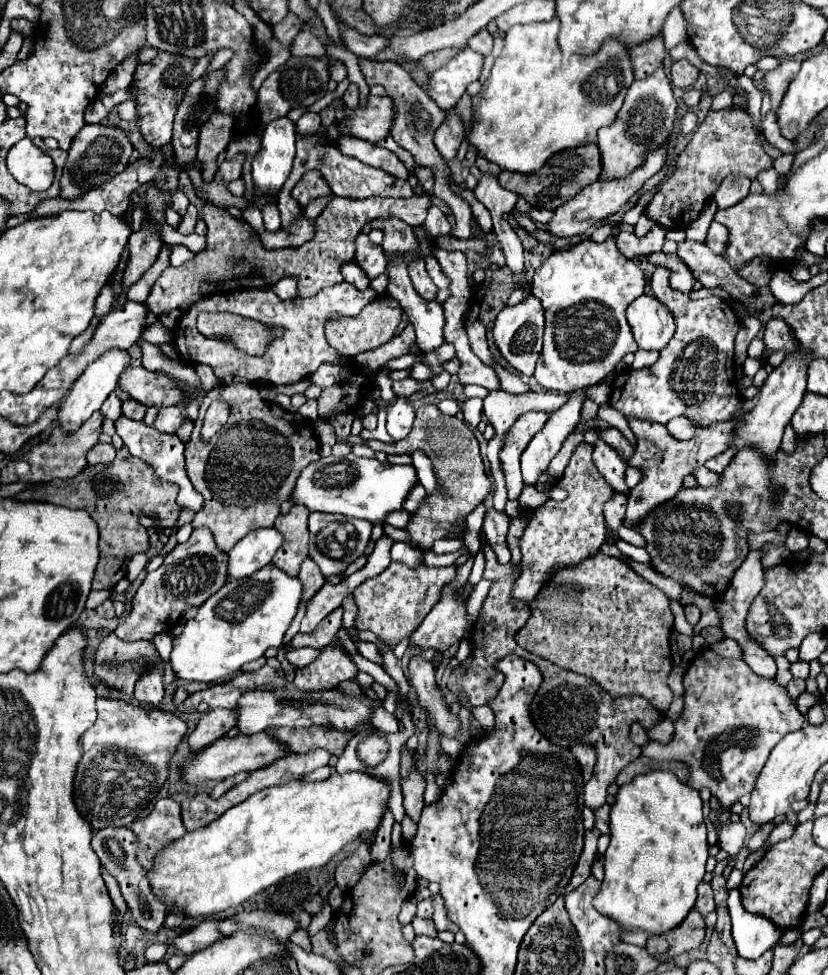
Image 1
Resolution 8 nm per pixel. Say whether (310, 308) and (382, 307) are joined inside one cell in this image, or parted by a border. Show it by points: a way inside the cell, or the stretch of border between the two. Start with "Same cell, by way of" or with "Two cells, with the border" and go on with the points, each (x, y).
Two cells, with the border (332, 348), (326, 341), (325, 322), (332, 317), (353, 317), (359, 315), (362, 309), (366, 308), (366, 305), (375, 301), (377, 295)

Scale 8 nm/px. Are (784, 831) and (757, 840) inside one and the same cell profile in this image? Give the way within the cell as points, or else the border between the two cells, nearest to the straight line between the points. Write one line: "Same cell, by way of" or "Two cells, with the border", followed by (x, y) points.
Two cells, with the border (764, 845), (766, 839), (768, 839), (770, 833), (772, 833), (772, 831), (776, 828), (779, 822)

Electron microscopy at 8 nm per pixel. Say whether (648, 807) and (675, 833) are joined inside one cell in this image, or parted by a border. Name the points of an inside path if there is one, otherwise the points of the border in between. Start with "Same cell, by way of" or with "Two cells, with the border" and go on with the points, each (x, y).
Same cell, by way of (662, 818)

